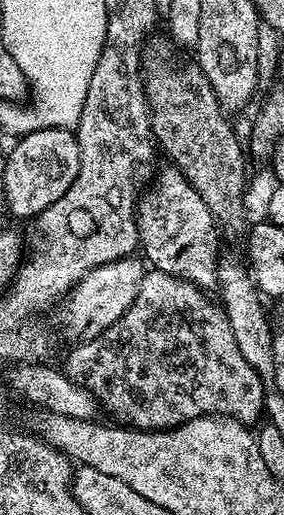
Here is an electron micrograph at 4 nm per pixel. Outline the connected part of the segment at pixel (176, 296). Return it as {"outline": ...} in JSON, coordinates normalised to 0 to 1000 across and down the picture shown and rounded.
{"outline":[[[518,528],[493,550],[493,565],[472,586],[451,596],[451,604],[437,604],[437,612],[423,612],[423,619],[408,619],[408,627],[384,631],[352,650],[338,650],[317,662],[296,662],[257,672],[264,678],[236,689],[232,709],[225,707],[232,730],[285,753],[310,757],[345,777],[349,788],[370,800],[377,794],[405,810],[405,814],[398,812],[405,819],[444,829],[504,837],[567,837],[606,833],[613,827],[641,823],[644,817],[673,817],[694,810],[736,810],[743,806],[824,810],[849,825],[905,827],[930,802],[940,750],[926,748],[915,728],[901,728],[901,720],[887,720],[873,697],[859,697],[859,689],[845,689],[845,674],[831,670],[831,650],[817,650],[817,635],[796,617],[796,602],[782,598],[778,590],[754,586],[750,592],[725,577],[736,575],[697,555],[680,553],[673,546],[609,538],[592,530]]]}

